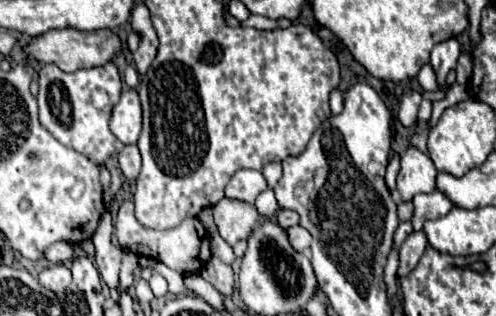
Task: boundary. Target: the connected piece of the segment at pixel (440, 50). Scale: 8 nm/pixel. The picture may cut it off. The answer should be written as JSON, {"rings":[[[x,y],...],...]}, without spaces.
{"rings":[[[457,38],[445,40],[445,42],[437,44],[437,46],[431,50],[431,62],[429,62],[429,64],[433,66],[433,72],[435,72],[435,76],[437,76],[437,84],[439,84],[439,86],[445,86],[447,74],[449,74],[449,70],[455,68],[459,54],[461,54],[461,50],[459,50]]]}

